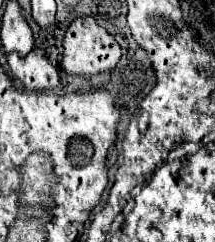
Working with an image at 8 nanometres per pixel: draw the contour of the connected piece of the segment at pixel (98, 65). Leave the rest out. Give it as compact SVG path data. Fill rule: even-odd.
M77 17L63 39L63 69L73 75L109 71L121 57L121 47L113 35L93 17Z

